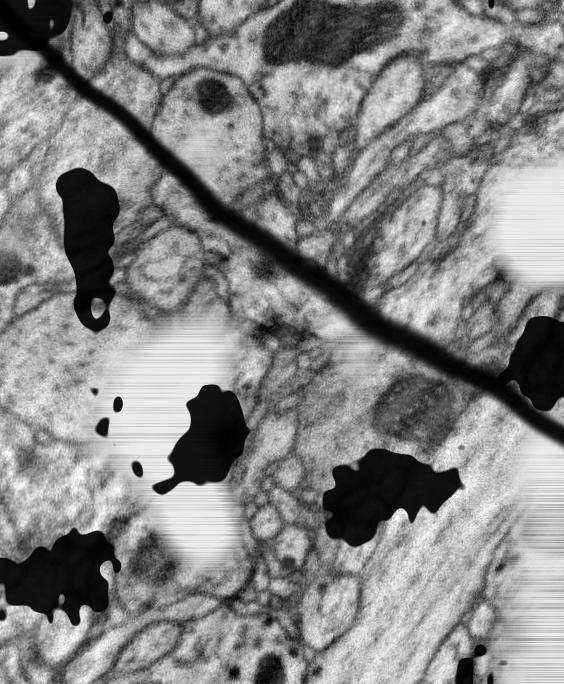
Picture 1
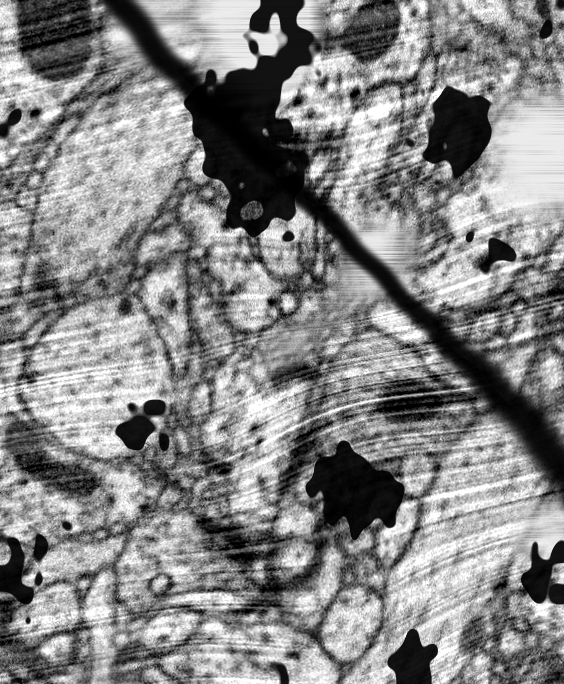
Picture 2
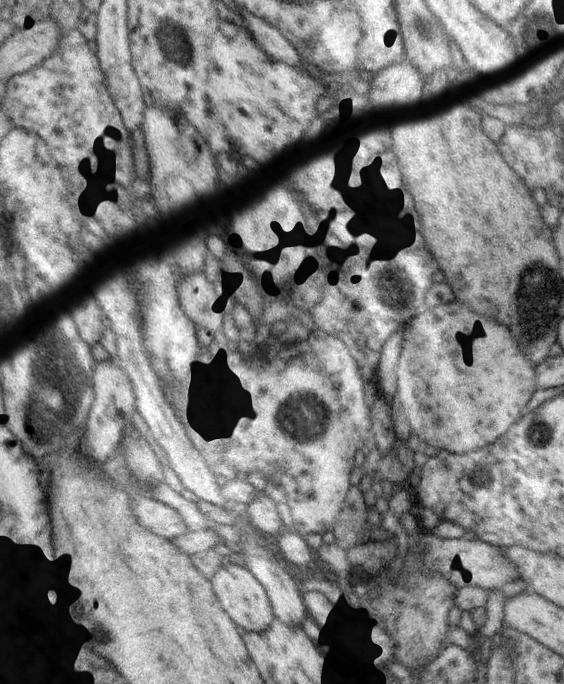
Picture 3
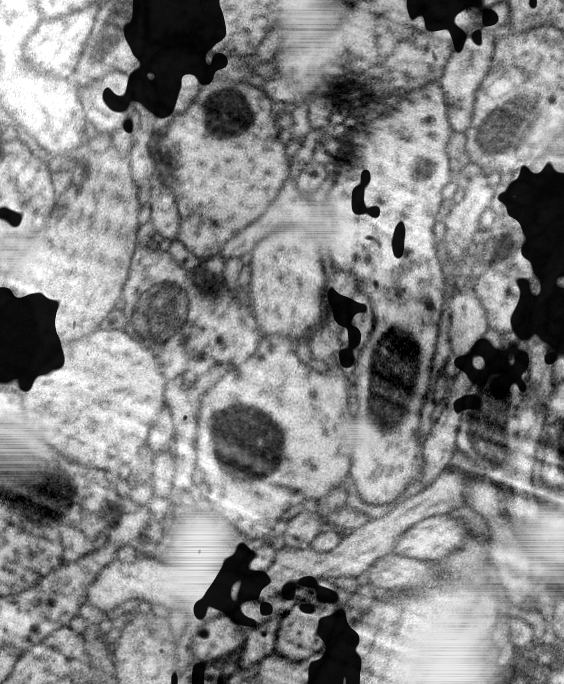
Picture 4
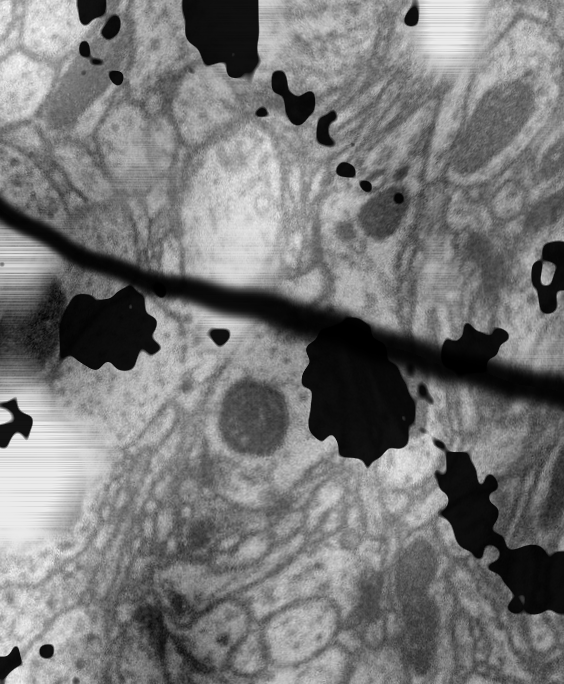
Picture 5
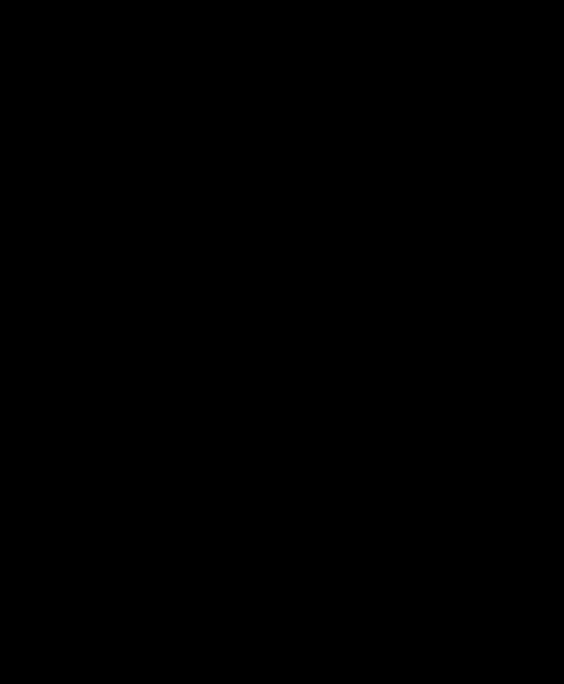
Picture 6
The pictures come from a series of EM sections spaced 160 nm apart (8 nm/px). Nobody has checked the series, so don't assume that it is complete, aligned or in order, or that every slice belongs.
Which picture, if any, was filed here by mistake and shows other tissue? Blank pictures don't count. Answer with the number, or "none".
none

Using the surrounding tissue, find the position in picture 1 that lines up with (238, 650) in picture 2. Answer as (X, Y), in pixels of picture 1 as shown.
(232, 646)

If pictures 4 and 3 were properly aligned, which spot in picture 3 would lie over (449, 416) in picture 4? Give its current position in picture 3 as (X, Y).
(100, 378)

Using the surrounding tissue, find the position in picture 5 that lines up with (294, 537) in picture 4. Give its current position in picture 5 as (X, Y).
(307, 508)

